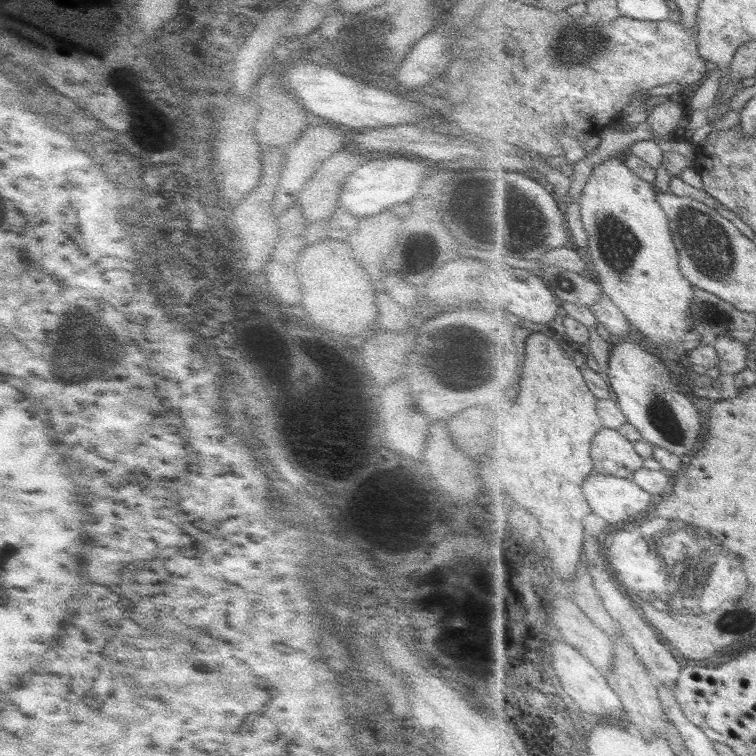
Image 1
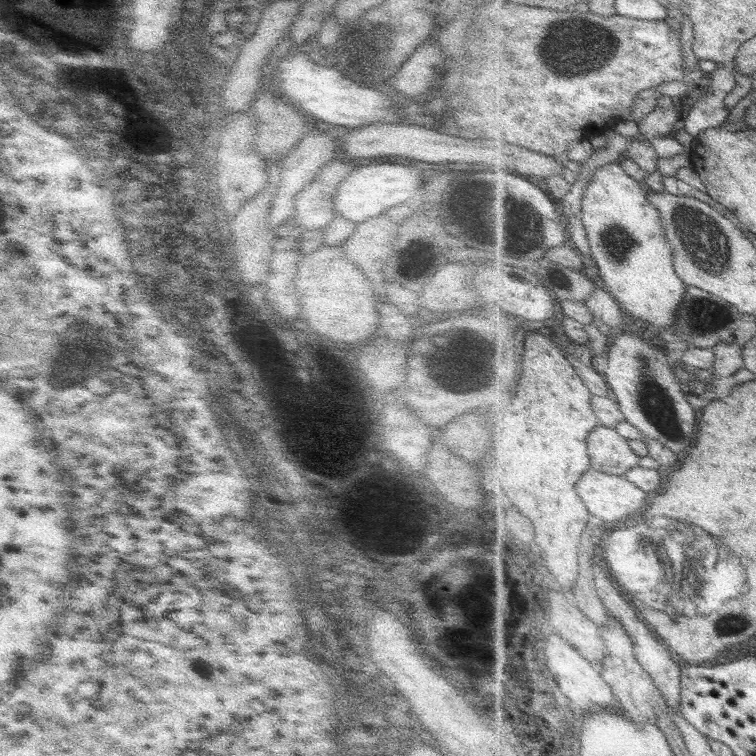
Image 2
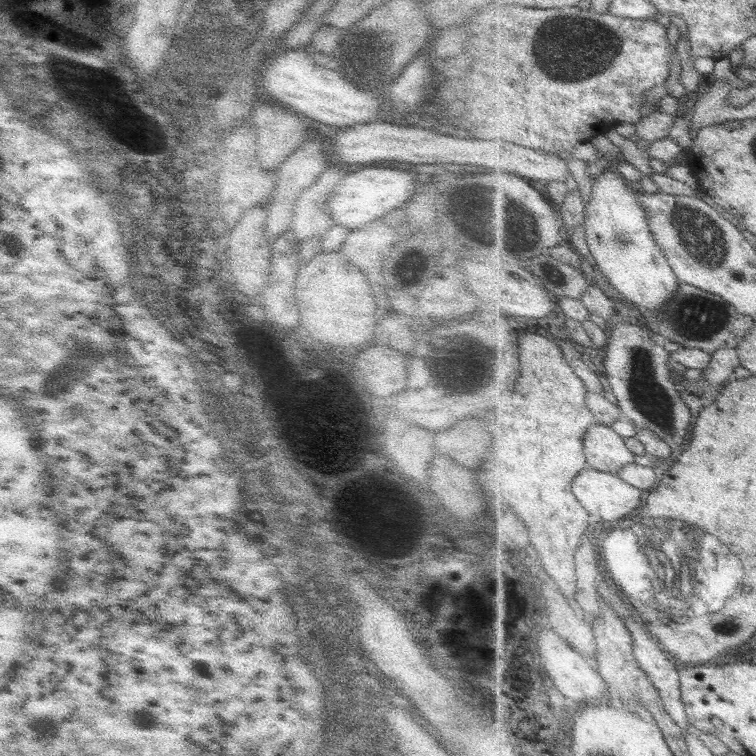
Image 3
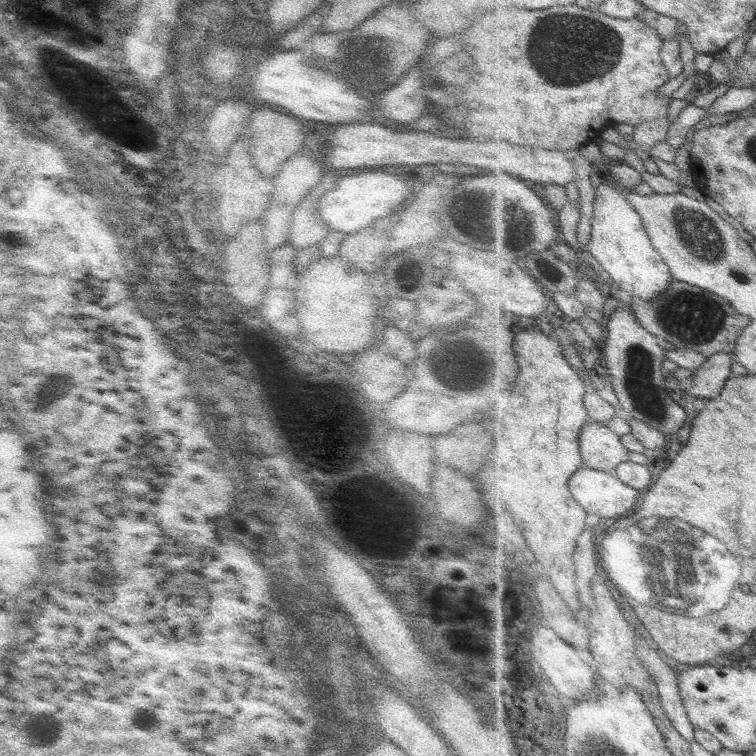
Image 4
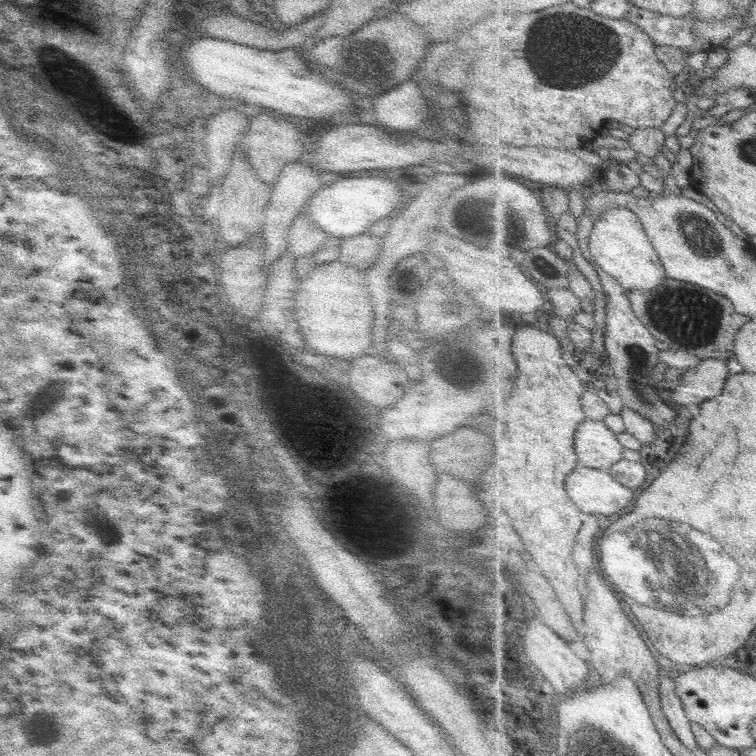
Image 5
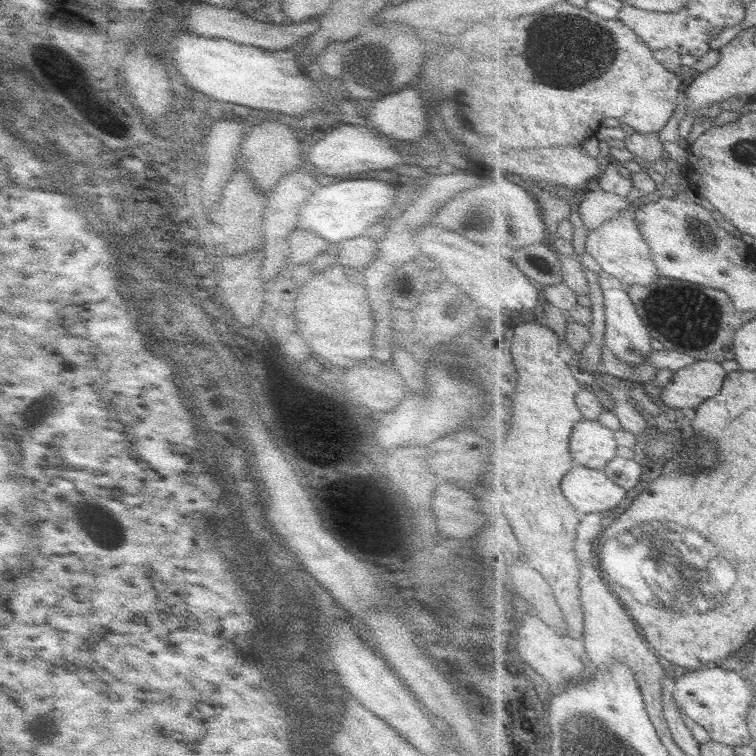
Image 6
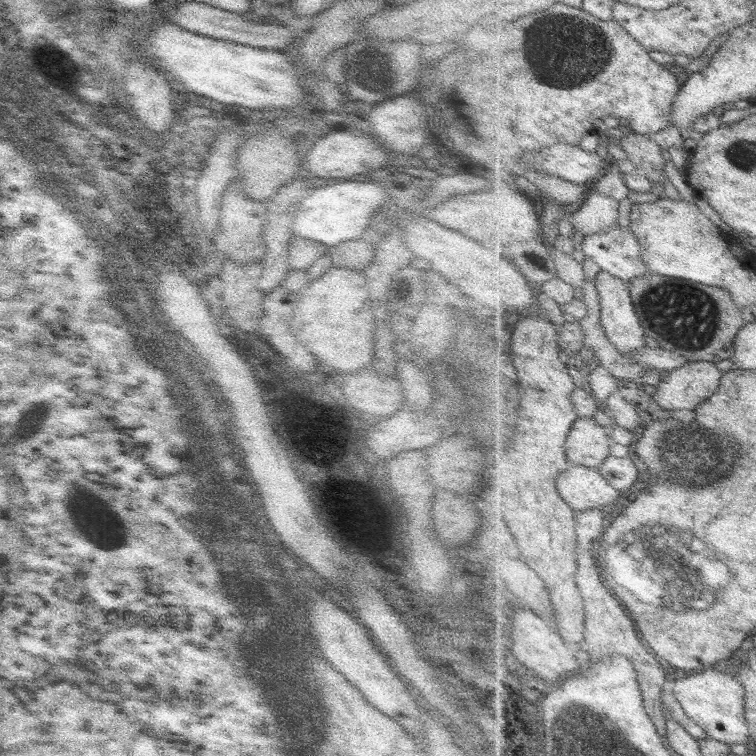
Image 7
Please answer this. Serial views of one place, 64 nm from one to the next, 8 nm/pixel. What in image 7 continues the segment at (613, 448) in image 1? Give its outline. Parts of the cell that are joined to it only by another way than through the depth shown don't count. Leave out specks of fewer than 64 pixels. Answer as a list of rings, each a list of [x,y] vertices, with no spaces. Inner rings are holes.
[[[579,417],[571,428],[571,434],[567,437],[567,458],[571,458],[571,462],[575,465],[597,469],[597,466],[600,467],[603,461],[611,456],[609,450],[613,442],[610,429],[600,426],[592,418]]]

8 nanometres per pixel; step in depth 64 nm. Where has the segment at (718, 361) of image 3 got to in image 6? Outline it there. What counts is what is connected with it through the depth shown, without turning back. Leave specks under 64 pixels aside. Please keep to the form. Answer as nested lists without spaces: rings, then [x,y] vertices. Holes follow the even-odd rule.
[[[695,361],[675,371],[671,383],[662,387],[660,398],[672,409],[697,408],[724,388],[726,367],[721,362]]]

